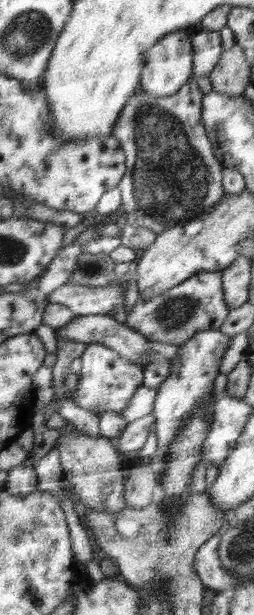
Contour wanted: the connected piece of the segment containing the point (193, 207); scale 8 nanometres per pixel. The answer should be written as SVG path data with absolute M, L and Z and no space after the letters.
M194 79L180 87L178 94L167 97L149 96L138 88L121 110L113 126L112 137L125 155L126 171L116 186L120 189L121 206L127 213L129 224L159 235L171 227L177 227L177 224L201 217L210 207L216 206L225 193L222 186L223 168L213 155L202 121L203 96Z

